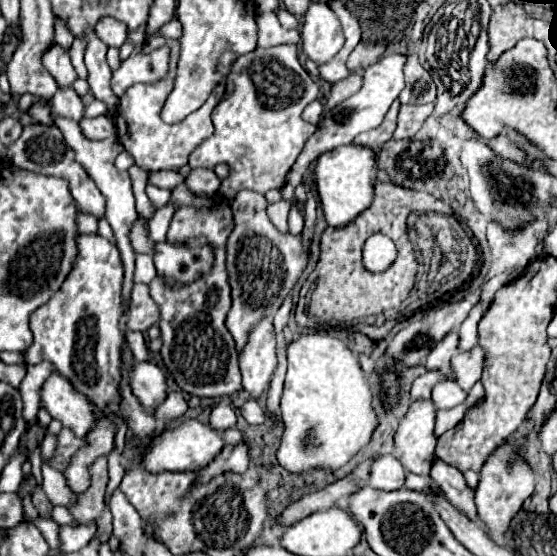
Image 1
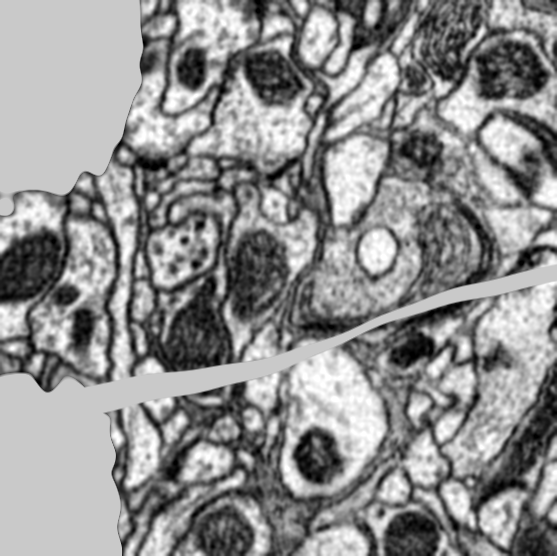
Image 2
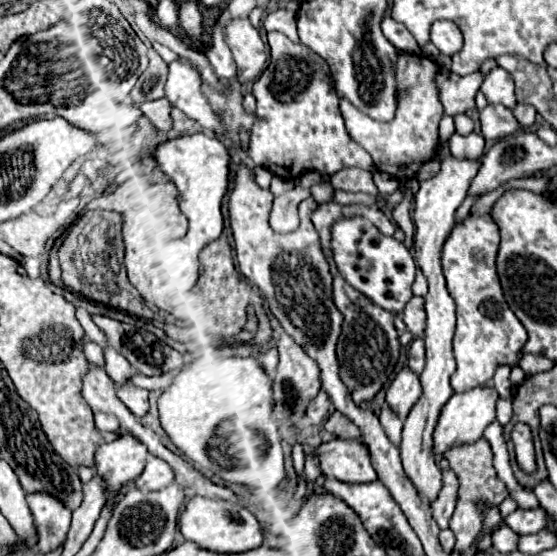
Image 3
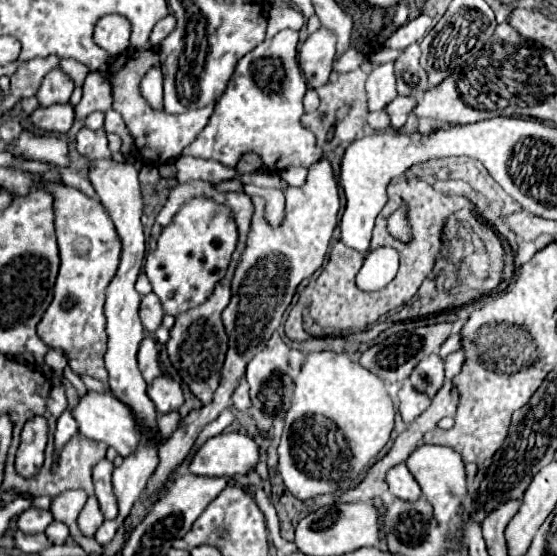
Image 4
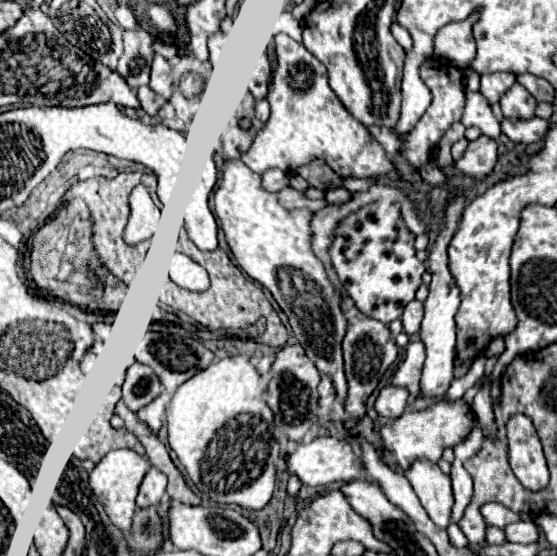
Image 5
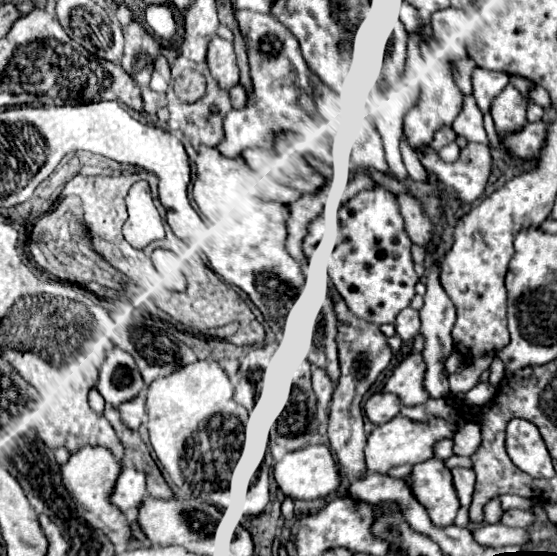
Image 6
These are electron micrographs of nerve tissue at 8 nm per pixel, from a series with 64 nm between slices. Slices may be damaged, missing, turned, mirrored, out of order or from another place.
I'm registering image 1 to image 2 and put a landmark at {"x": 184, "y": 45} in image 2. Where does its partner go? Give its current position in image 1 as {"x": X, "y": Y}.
{"x": 185, "y": 48}

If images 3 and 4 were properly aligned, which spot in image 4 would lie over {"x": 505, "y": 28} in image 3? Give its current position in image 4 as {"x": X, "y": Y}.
{"x": 53, "y": 22}

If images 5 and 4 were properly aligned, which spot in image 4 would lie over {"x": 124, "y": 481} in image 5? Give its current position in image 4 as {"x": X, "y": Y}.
{"x": 438, "y": 481}

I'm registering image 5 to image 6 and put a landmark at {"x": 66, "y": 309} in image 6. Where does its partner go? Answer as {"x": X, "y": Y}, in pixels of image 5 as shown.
{"x": 51, "y": 333}

